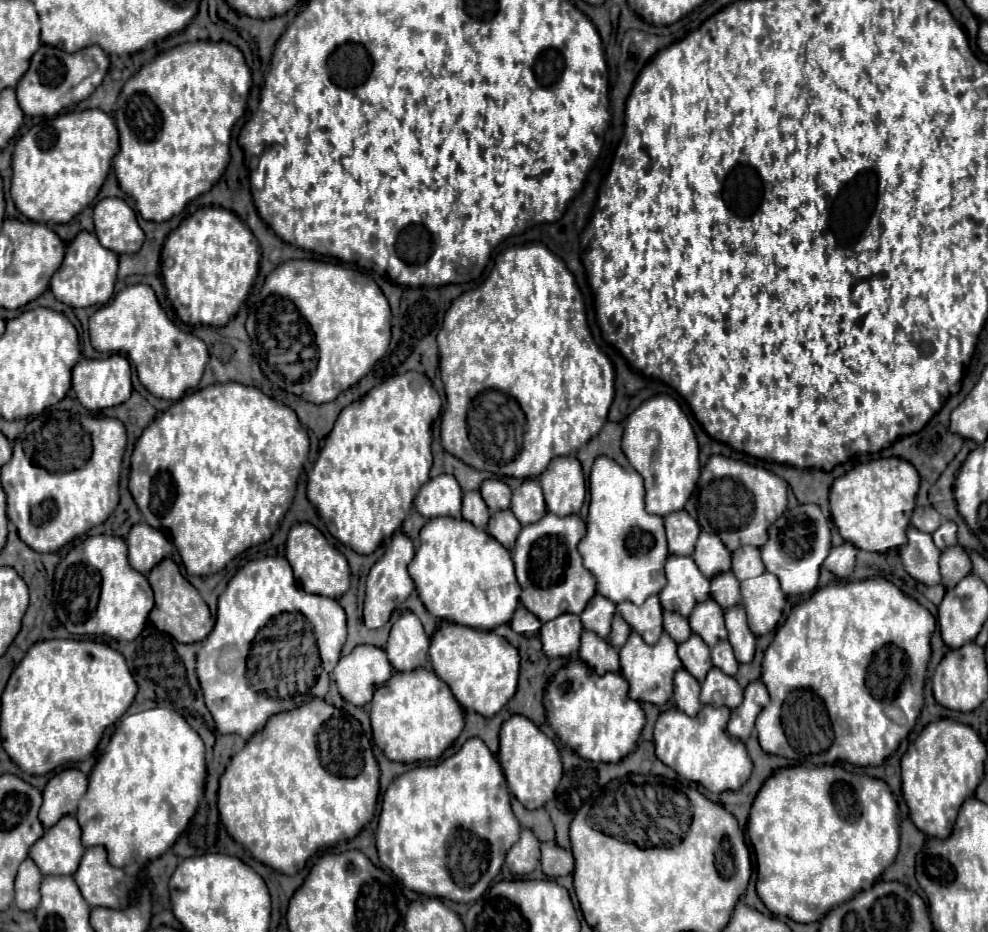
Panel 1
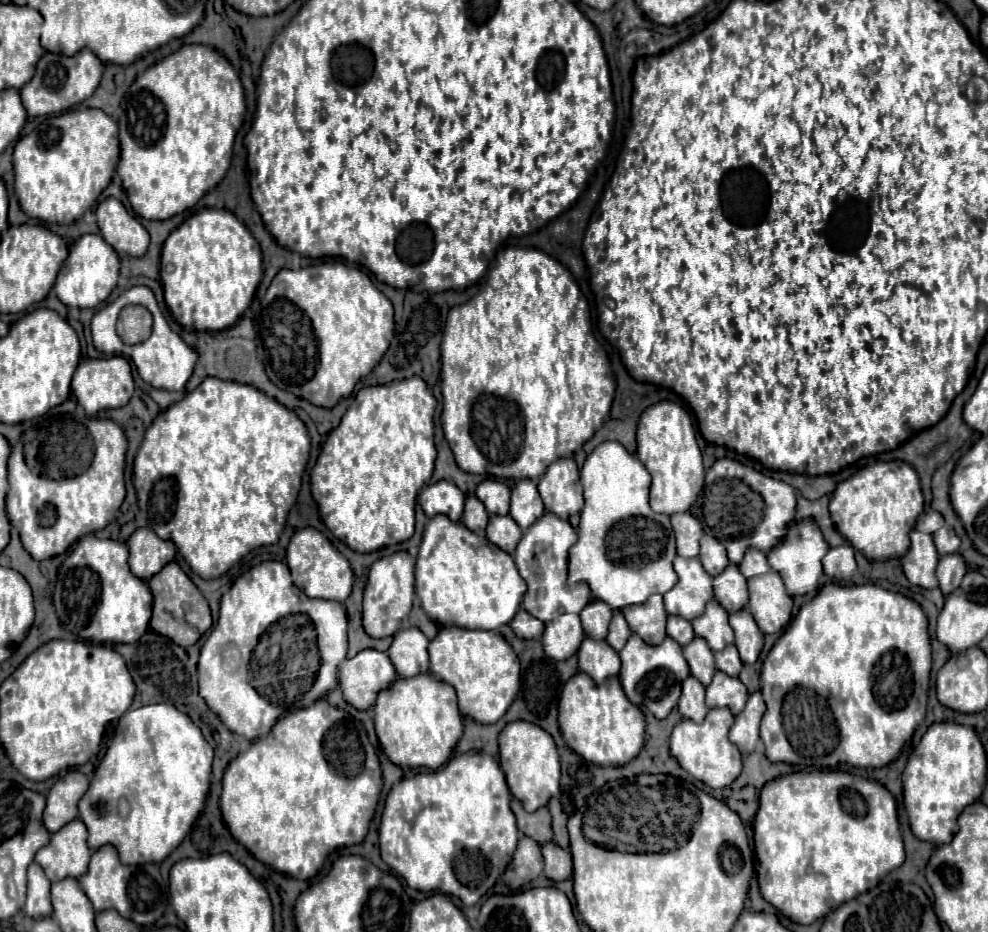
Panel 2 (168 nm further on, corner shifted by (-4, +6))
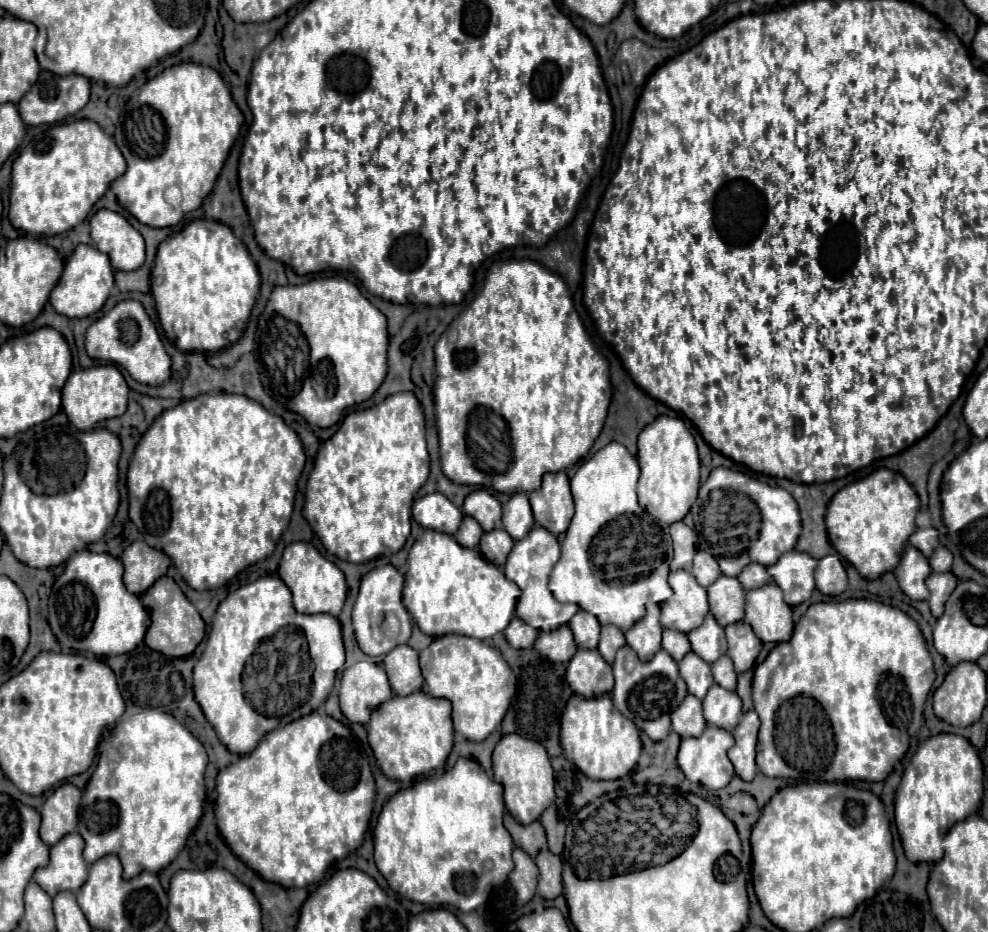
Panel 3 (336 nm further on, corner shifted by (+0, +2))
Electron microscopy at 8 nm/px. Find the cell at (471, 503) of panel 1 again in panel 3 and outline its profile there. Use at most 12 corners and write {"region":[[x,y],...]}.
{"region":[[466,516],[454,540],[464,548],[476,548],[482,528]]}

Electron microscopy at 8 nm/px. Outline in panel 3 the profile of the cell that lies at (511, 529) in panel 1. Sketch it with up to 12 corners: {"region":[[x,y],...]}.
{"region":[[492,530],[480,538],[480,552],[502,568],[514,540]]}

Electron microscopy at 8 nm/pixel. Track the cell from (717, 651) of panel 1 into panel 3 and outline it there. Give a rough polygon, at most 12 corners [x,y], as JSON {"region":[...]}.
{"region":[[728,656],[712,664],[714,682],[726,690],[736,690],[738,674]]}

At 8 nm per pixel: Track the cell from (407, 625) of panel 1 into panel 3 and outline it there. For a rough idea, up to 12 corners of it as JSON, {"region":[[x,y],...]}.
{"region":[[404,644],[386,654],[396,696],[422,690],[418,652]]}

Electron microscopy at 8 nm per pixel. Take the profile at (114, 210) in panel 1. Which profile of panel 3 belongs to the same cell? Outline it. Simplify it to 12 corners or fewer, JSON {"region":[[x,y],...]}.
{"region":[[118,212],[90,218],[96,248],[114,270],[144,264],[144,238]]}

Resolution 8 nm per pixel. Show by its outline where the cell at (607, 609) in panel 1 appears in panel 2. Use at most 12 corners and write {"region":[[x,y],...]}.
{"region":[[592,600],[580,612],[586,636],[604,640],[612,608]]}

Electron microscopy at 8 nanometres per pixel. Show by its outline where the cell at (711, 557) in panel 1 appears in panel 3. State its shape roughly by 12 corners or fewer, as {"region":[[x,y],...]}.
{"region":[[696,552],[692,574],[700,586],[710,586],[722,574],[716,558]]}

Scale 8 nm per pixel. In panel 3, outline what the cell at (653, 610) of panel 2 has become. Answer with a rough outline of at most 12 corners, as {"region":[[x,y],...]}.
{"region":[[660,606],[626,632],[626,644],[646,662],[660,650]]}

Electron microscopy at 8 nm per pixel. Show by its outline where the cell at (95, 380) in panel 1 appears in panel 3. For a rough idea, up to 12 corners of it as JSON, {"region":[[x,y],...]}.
{"region":[[116,366],[72,372],[62,410],[78,430],[122,416],[128,384]]}

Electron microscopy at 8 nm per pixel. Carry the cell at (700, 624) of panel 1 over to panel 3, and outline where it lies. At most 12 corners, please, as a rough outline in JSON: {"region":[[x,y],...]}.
{"region":[[712,614],[688,634],[692,652],[712,664],[726,654],[724,628]]}

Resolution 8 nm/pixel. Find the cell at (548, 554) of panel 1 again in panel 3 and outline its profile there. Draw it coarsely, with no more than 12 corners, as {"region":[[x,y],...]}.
{"region":[[534,526],[514,544],[506,578],[522,590],[516,614],[540,632],[568,624],[576,604],[548,590],[560,544]]}

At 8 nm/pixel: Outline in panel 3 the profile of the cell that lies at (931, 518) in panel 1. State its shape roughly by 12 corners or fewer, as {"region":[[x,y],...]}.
{"region":[[918,528],[910,540],[926,558],[940,546],[934,528]]}

